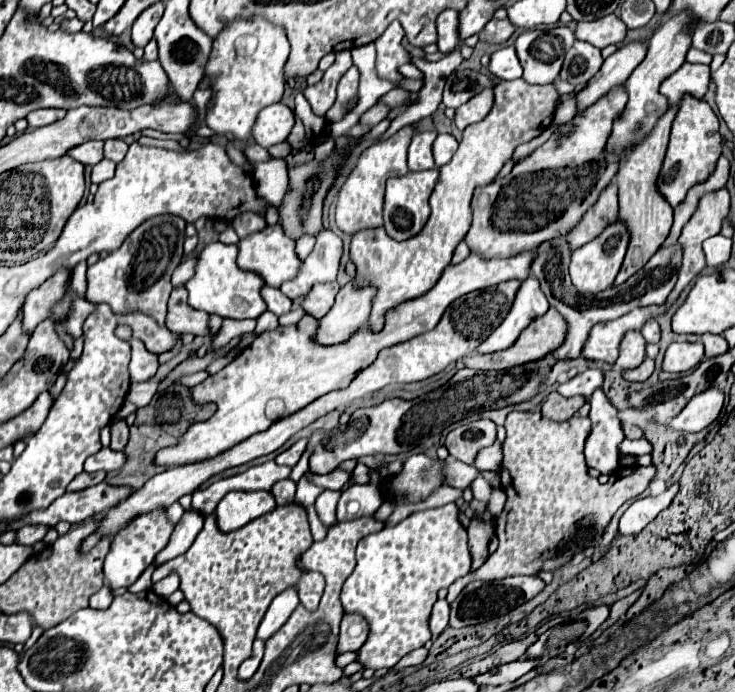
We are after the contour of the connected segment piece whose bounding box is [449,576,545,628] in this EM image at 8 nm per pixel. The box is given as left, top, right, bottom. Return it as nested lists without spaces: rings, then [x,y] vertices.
[[[513,576],[513,578],[495,580],[495,582],[471,582],[457,596],[457,600],[451,604],[451,620],[449,620],[449,626],[463,628],[463,626],[479,624],[479,622],[485,622],[489,618],[507,614],[513,608],[517,608],[517,606],[525,604],[527,600],[535,598],[543,588],[545,588],[545,582],[539,576]]]

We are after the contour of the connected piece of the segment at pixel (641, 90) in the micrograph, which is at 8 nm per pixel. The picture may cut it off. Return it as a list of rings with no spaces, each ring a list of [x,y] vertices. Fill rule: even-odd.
[[[679,14],[675,18],[669,18],[665,24],[661,24],[655,30],[655,34],[649,38],[645,60],[633,70],[633,74],[625,82],[629,102],[613,122],[613,130],[607,140],[605,152],[623,154],[625,150],[633,150],[641,140],[649,136],[649,132],[653,132],[653,128],[657,126],[657,120],[669,108],[667,98],[659,94],[659,86],[665,78],[669,78],[685,62],[685,54],[691,46],[691,30],[687,30],[687,24],[689,24],[687,14]]]

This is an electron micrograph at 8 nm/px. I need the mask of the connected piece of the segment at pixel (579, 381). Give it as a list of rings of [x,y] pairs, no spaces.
[[[587,368],[585,372],[577,374],[575,378],[571,378],[569,382],[563,382],[557,392],[563,396],[585,396],[589,398],[597,388],[603,386],[603,370],[601,368]]]

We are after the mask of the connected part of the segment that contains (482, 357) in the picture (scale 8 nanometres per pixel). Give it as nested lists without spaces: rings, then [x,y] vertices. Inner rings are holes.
[[[549,308],[547,314],[535,318],[517,338],[517,342],[513,346],[509,346],[507,350],[501,350],[501,352],[493,352],[493,354],[473,354],[473,356],[465,356],[463,358],[463,364],[467,368],[475,368],[475,370],[505,370],[505,368],[511,368],[511,366],[517,366],[517,364],[525,364],[525,362],[531,362],[531,360],[539,360],[543,358],[547,352],[551,350],[557,350],[565,338],[565,332],[567,332],[567,324],[563,320],[563,316],[555,310],[555,308]]]

